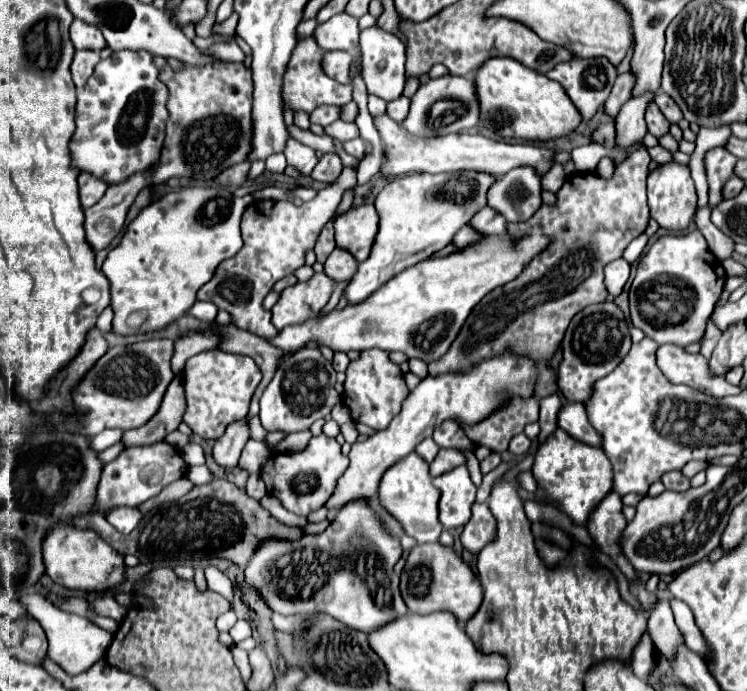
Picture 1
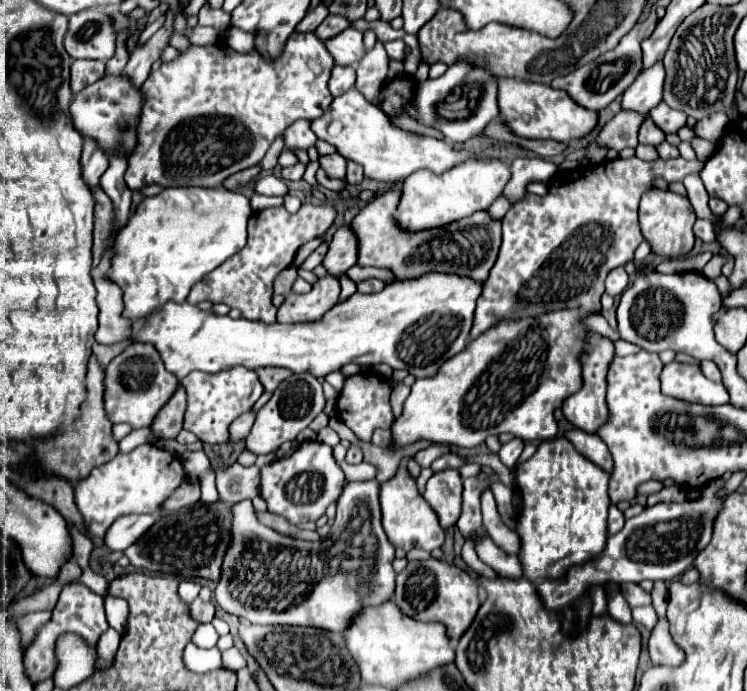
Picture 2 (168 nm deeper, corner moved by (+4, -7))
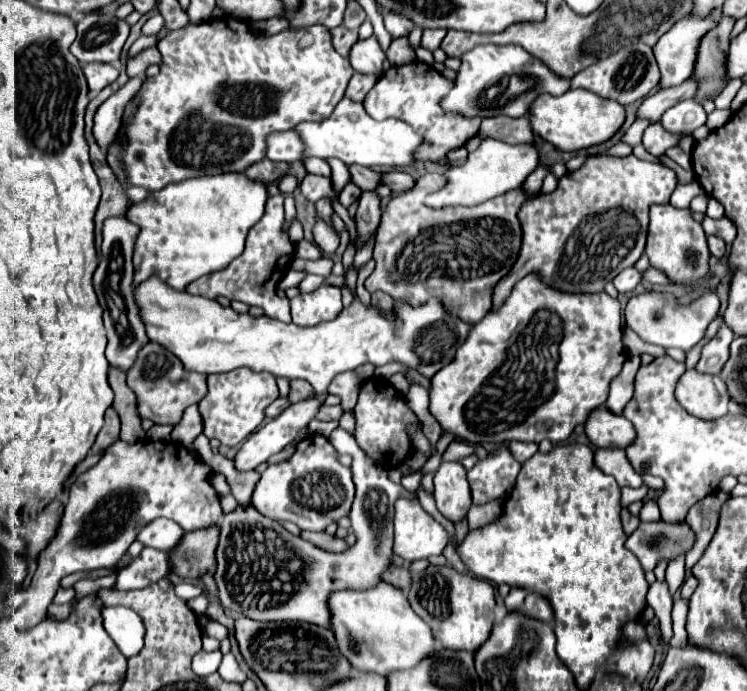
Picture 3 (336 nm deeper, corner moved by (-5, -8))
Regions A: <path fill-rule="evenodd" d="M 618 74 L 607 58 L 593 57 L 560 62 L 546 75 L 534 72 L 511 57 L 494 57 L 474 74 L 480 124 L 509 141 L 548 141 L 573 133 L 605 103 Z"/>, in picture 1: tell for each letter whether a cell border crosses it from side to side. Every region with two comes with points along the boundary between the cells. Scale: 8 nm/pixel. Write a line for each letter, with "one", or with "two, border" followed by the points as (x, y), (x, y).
A: two, border (545, 75), (554, 79), (560, 85), (578, 111), (582, 121)

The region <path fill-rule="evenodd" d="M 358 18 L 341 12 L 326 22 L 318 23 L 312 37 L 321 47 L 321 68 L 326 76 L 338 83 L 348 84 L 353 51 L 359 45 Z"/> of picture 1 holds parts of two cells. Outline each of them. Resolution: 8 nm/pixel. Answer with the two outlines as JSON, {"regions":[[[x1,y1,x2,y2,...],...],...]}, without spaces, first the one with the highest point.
{"regions":[[[341,12,326,22,318,23,312,37,322,51,350,51,359,45,358,18]],[[324,51,322,53,321,68,326,76,338,83,348,84,352,64,353,52,350,51]]]}

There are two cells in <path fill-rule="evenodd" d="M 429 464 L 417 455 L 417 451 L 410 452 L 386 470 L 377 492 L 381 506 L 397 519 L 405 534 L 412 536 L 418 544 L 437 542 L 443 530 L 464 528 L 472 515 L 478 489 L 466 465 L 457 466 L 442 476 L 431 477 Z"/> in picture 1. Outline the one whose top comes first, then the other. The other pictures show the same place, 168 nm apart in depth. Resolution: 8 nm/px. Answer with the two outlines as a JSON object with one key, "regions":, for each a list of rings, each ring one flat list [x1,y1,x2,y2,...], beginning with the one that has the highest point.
{"regions":[[[417,451,410,452,386,470,377,492,381,506,397,519,405,534,412,536,418,544,437,542,444,530,438,520,440,492,433,486,429,464,422,456,417,455]],[[457,466,442,476,432,477,432,483,440,492,438,520,442,528,446,531,464,528,472,515,478,489,471,480,467,466]]]}

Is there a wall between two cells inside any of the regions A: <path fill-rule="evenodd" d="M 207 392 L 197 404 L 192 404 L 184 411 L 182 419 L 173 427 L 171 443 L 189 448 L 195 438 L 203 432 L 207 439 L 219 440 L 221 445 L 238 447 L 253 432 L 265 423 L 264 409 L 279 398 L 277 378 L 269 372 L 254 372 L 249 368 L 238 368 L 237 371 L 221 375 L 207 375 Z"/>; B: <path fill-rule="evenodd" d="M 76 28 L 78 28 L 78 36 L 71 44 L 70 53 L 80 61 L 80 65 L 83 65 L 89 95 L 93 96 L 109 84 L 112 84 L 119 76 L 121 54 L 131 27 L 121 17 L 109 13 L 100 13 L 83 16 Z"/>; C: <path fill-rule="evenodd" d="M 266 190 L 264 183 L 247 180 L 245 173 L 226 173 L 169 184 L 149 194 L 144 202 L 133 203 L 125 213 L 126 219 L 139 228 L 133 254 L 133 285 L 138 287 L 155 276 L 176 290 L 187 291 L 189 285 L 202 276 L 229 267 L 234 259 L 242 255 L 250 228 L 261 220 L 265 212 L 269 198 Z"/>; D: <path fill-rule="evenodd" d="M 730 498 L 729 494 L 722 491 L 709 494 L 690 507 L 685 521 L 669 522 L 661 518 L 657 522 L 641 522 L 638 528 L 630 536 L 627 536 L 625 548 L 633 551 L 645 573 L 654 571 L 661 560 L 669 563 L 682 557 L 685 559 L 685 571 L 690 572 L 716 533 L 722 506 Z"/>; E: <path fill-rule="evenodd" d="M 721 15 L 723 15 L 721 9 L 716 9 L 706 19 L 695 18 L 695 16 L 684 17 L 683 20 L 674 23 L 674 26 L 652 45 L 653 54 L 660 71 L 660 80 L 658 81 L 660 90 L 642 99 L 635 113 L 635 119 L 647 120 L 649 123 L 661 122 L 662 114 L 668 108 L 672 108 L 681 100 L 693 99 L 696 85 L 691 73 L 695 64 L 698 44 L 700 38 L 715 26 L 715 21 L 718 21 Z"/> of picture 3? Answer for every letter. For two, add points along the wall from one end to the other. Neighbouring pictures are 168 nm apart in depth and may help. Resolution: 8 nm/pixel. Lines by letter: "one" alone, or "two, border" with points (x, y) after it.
A: two, border (197, 404), (201, 418), (203, 431)
B: two, border (82, 64), (102, 61), (119, 66)
C: one
D: two, border (685, 520), (695, 534), (695, 541), (693, 546), (682, 556)
E: two, border (690, 77), (687, 77), (677, 85), (660, 89)

